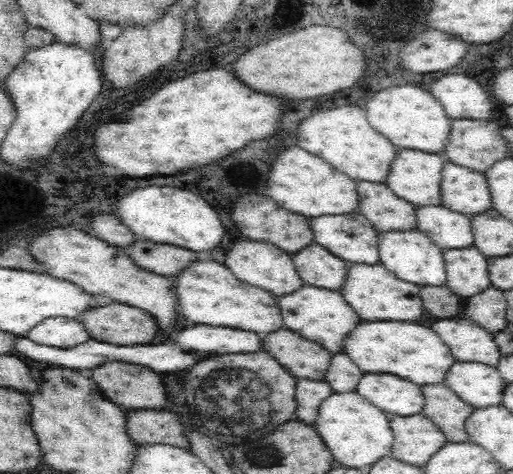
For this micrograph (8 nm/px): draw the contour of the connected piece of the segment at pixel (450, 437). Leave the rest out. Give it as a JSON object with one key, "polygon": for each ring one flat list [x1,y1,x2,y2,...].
{"polygon":[[444,382,422,385,420,389,424,394,421,413,438,426,446,441,468,442,464,421,474,408,464,403]]}

